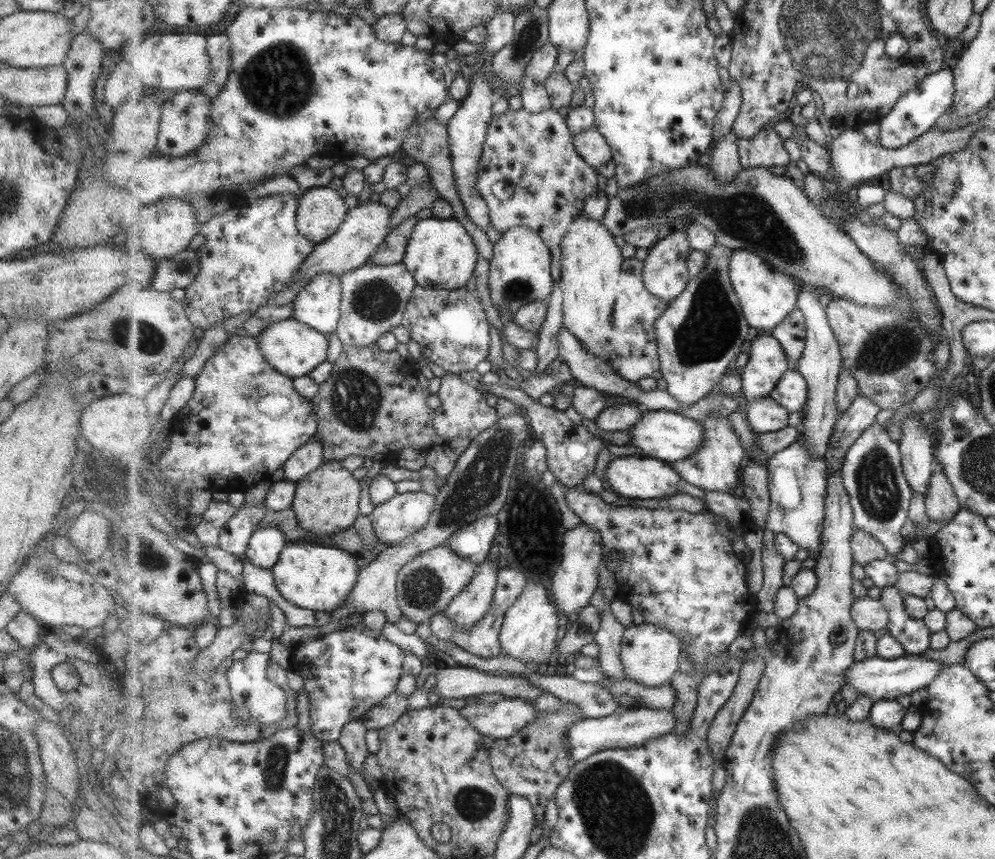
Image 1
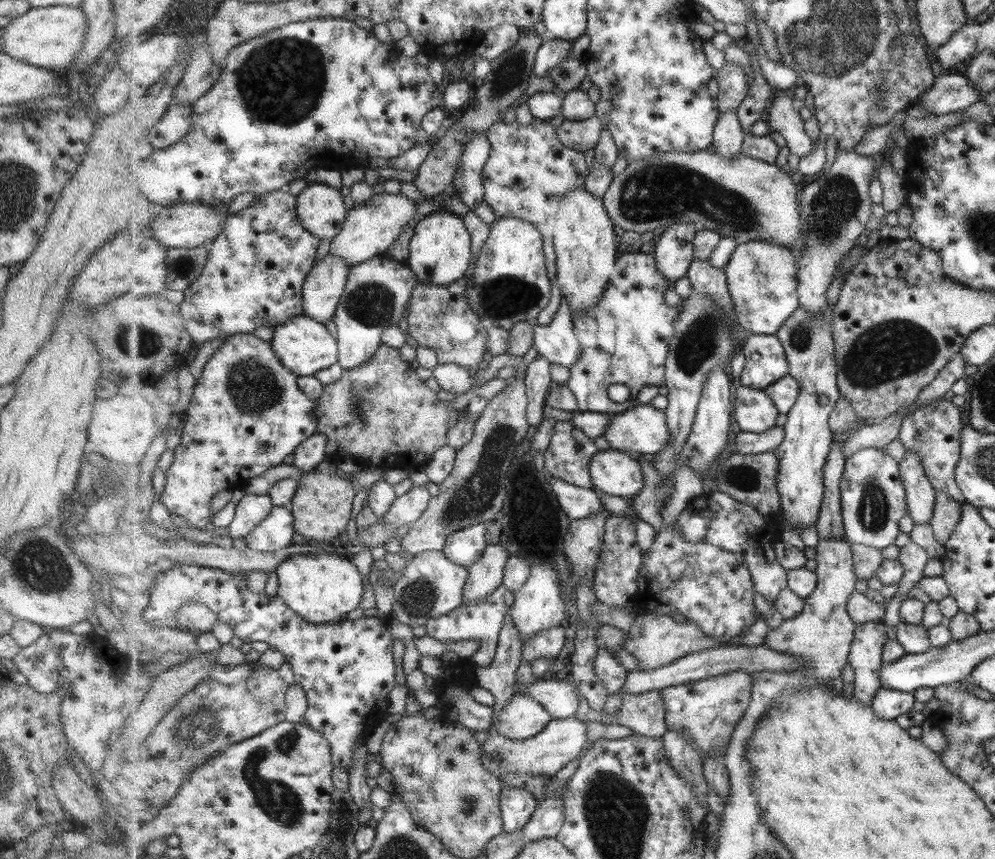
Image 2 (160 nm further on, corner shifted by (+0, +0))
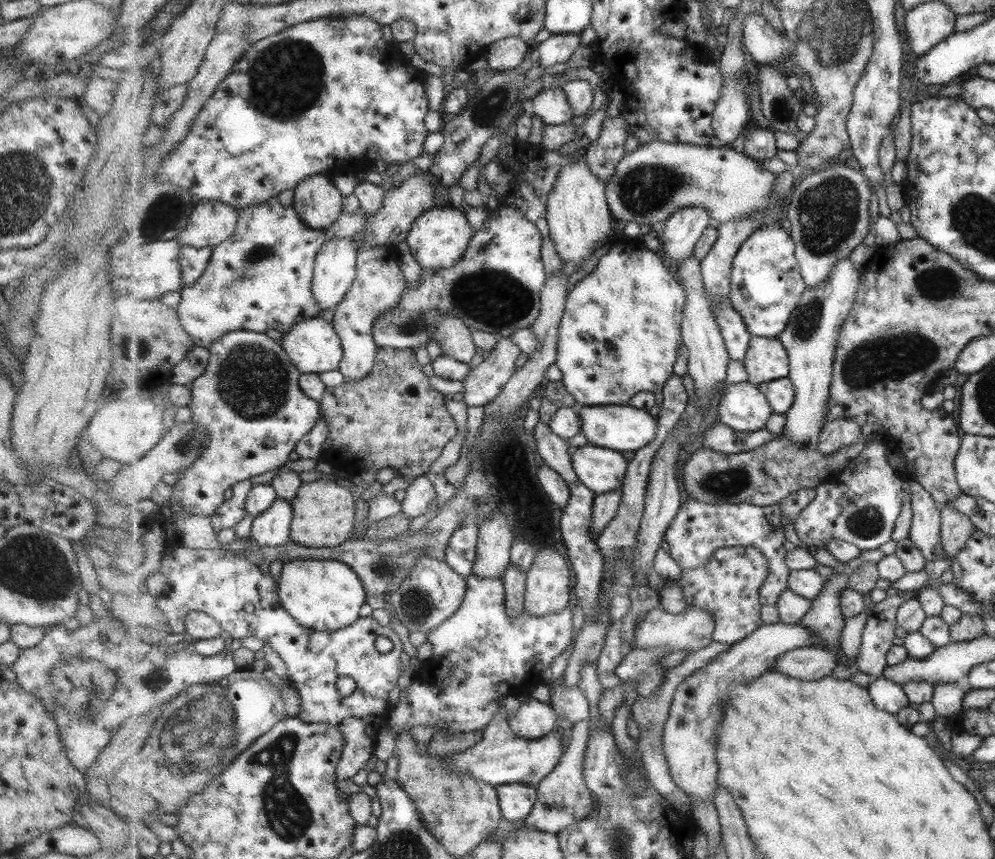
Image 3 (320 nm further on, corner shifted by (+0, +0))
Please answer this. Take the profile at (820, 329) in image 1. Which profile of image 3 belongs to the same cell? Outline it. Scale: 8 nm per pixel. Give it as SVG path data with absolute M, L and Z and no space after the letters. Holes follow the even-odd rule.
M851 162L831 164L799 180L785 208L786 225L796 244L796 257L809 287L827 280L839 262L851 256L869 234L871 185L861 169Z

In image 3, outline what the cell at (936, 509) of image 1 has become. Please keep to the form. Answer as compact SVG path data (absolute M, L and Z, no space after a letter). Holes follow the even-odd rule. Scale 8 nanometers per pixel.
M948 503L940 508L940 543L941 548L951 558L961 549L965 548L965 543L972 536L975 526L969 518L957 513L955 508L948 506Z

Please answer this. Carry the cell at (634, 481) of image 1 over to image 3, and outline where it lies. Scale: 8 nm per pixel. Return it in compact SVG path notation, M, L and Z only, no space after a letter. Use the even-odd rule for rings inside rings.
M586 444L572 452L572 465L581 482L596 494L606 493L621 487L628 469L627 458L621 452L599 445Z

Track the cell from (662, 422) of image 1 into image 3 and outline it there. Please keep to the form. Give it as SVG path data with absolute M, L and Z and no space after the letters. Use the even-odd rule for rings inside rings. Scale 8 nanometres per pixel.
M631 404L582 406L579 412L582 433L588 439L588 444L610 448L617 452L625 452L625 450L636 452L656 438L657 417L653 419L648 410L635 408Z

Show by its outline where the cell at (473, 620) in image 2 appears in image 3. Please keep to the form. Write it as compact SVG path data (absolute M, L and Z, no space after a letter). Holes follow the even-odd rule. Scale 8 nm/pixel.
M475 573L468 579L468 592L464 603L461 605L459 611L456 612L449 620L446 620L441 626L432 630L428 634L427 640L433 643L435 646L435 654L433 658L423 662L423 667L417 671L416 678L412 681L411 685L401 692L399 696L399 702L396 706L392 707L390 711L389 726L393 728L398 734L407 733L411 731L411 728L415 726L427 726L428 724L433 728L433 734L435 735L459 735L461 732L475 732L475 730L484 730L487 728L496 714L503 707L503 700L509 698L509 696L514 697L524 697L529 693L535 686L543 684L543 672L547 668L551 668L551 664L555 662L555 658L561 656L571 644L573 644L573 636L575 636L575 624L573 624L573 607L565 607L561 609L560 612L546 614L545 616L537 616L524 610L520 615L513 618L508 613L507 606L507 592L505 588L505 582L503 582L503 577L499 578L479 578L475 576Z

